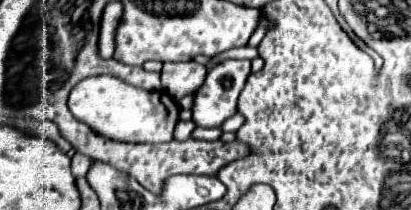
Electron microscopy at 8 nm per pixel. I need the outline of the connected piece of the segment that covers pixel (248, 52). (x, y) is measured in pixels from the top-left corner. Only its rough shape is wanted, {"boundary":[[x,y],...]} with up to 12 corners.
{"boundary":[[251,46],[231,48],[221,56],[211,58],[209,66],[227,59],[249,59],[259,57],[257,48]]}

